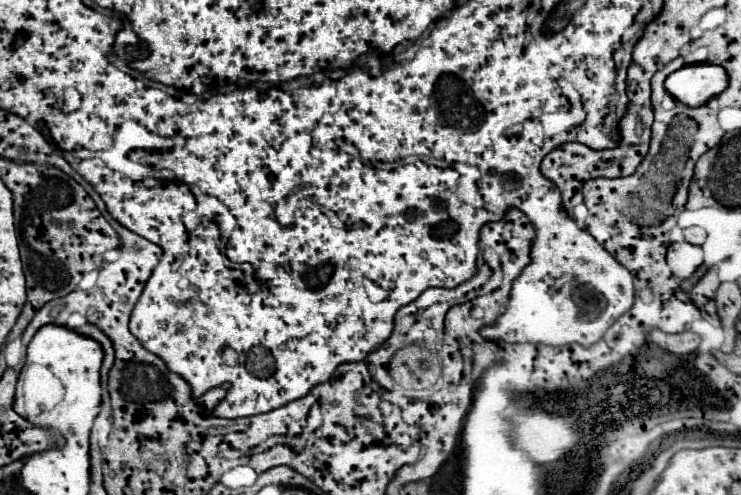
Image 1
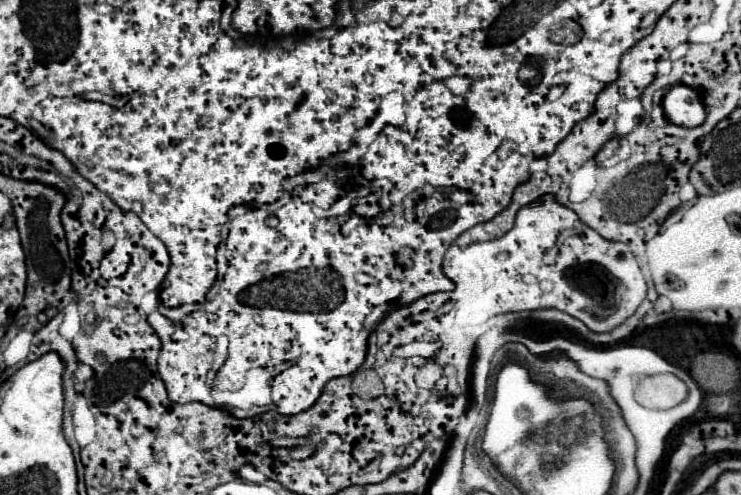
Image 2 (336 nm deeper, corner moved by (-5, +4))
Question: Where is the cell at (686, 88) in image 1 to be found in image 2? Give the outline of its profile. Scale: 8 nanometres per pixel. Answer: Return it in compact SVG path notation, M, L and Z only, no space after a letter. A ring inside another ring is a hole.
M685 84L669 88L669 92L663 96L661 106L665 108L667 120L675 122L677 126L699 126L707 116L701 92Z

